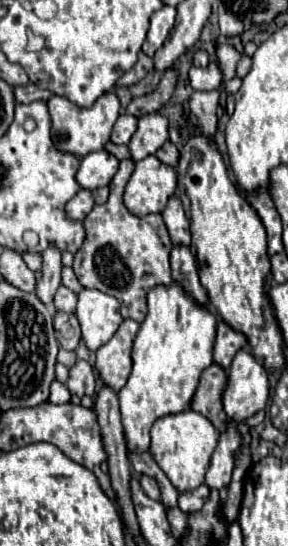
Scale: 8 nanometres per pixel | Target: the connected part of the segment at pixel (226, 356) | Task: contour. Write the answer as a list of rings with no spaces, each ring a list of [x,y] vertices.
[[[219,322],[217,326],[217,340],[215,340],[215,348],[213,348],[213,360],[215,364],[219,364],[223,370],[227,370],[227,366],[231,366],[233,356],[245,346],[245,336],[231,330],[225,322]]]

